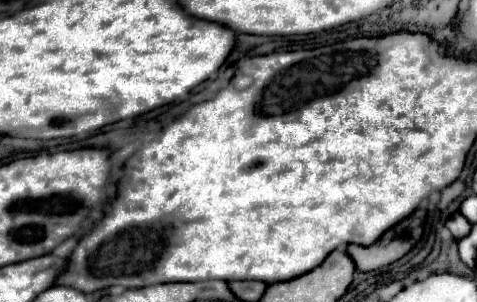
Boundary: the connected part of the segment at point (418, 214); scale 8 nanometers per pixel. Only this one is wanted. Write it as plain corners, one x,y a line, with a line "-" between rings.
420,208
410,218
390,228
376,244
372,246
350,244
348,254
354,258
358,272
376,270
380,266
388,266
400,260
402,256
406,256
416,246
416,242
422,238
424,218
426,218
426,210

